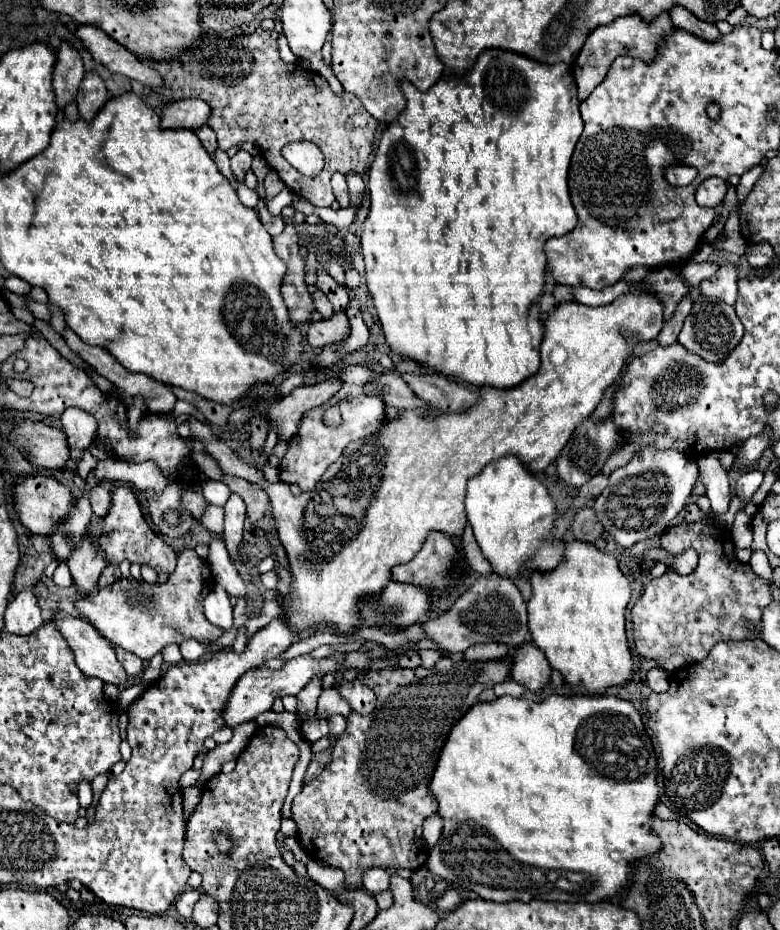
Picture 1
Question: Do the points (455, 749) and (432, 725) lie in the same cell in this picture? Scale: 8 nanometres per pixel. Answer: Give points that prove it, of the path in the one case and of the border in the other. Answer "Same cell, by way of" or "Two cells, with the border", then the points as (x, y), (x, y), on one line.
Two cells, with the border (431, 781), (439, 753), (442, 752), (443, 745), (446, 744), (447, 735), (450, 734), (453, 725), (459, 719), (462, 719), (463, 715), (471, 708)

